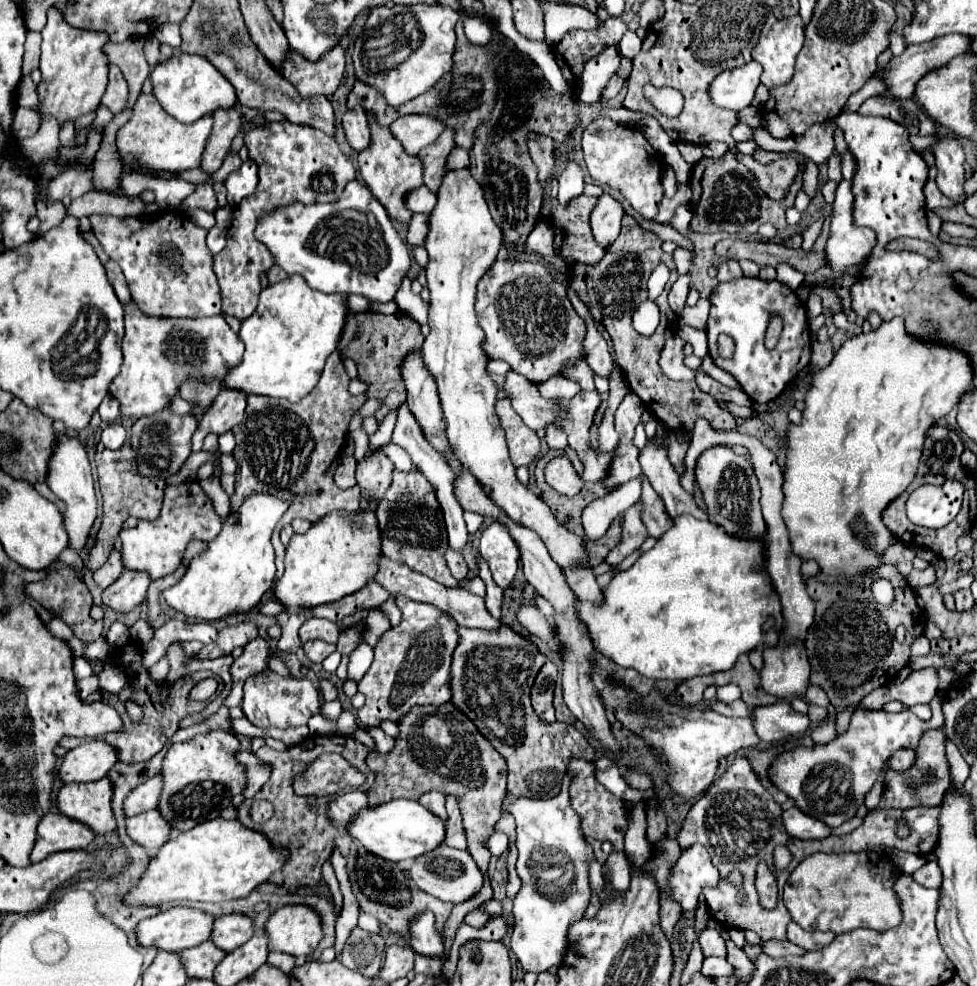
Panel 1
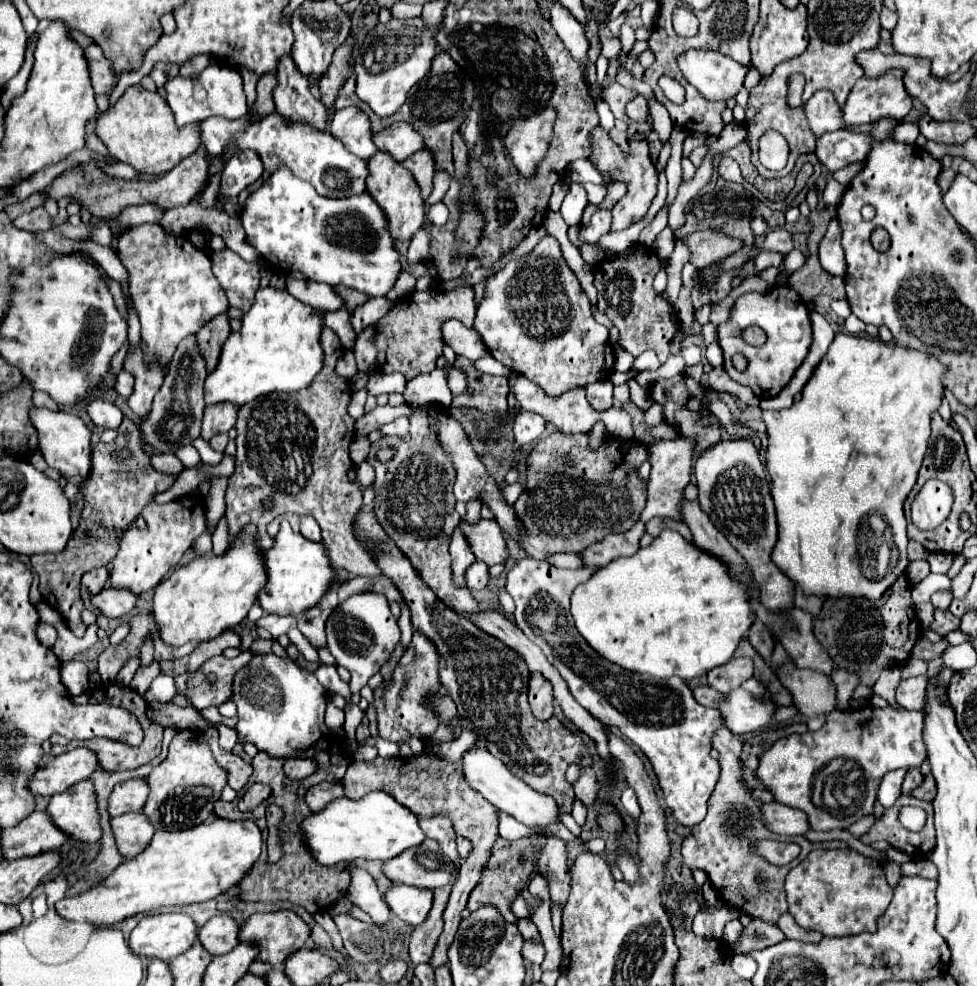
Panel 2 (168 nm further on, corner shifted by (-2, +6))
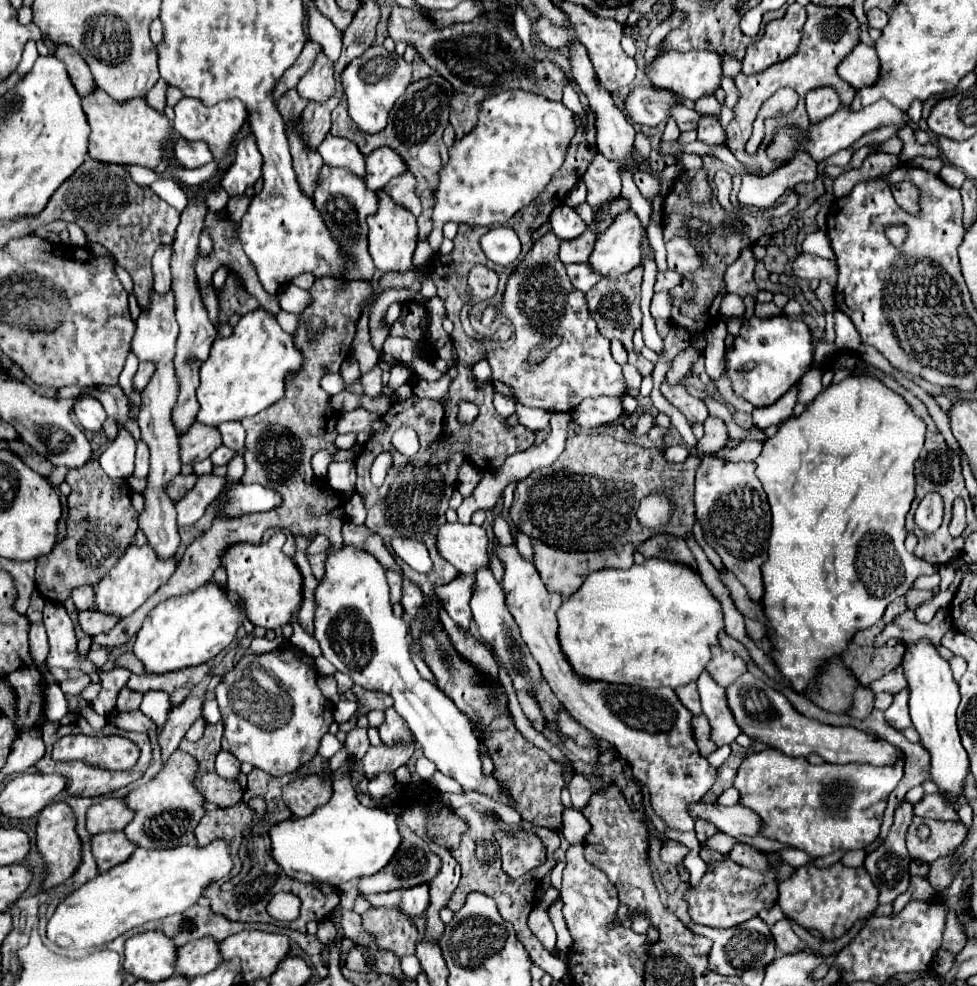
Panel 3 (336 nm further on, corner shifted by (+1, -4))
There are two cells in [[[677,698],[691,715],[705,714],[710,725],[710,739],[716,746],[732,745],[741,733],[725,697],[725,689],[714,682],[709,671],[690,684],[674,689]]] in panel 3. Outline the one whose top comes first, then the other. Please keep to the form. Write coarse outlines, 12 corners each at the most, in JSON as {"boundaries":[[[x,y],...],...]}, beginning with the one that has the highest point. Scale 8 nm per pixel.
{"boundaries":[[[709,671],[697,678],[702,713],[716,746],[741,733],[725,689]],[[696,681],[674,689],[691,715],[702,713]]]}

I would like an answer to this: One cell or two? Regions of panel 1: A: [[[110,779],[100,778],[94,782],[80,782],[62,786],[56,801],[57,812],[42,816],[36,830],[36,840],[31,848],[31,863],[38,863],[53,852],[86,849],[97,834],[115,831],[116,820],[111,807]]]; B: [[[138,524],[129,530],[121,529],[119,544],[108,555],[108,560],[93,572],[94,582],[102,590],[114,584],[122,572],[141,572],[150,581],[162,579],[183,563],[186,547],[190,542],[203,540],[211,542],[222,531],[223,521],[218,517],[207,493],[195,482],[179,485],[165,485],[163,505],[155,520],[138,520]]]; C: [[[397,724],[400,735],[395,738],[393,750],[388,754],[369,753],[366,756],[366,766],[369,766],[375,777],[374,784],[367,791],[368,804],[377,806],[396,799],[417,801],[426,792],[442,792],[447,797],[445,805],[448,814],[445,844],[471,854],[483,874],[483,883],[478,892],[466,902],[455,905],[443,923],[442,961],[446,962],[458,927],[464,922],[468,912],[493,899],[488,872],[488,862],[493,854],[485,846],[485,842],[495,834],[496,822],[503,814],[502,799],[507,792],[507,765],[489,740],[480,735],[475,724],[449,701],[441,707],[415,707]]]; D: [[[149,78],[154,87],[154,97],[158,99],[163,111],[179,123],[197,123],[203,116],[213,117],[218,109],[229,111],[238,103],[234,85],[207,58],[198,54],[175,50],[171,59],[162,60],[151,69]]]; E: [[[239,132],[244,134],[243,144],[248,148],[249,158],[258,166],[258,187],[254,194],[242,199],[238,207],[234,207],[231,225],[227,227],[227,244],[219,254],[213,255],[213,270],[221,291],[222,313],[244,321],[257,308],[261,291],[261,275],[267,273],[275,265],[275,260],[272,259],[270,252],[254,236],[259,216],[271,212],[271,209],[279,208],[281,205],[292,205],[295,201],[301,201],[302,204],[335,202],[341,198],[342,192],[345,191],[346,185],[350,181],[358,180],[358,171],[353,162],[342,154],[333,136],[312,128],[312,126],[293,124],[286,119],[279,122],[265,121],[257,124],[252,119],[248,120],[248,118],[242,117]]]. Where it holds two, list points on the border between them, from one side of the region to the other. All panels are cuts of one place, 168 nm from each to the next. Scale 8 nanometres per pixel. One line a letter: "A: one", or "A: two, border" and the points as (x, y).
A: two, border (58, 810), (60, 814), (80, 822), (95, 834)
B: two, border (119, 543), (118, 556), (121, 559), (121, 566), (125, 570)
C: two, border (447, 797), (452, 796), (457, 801), (467, 850)
D: one
E: one

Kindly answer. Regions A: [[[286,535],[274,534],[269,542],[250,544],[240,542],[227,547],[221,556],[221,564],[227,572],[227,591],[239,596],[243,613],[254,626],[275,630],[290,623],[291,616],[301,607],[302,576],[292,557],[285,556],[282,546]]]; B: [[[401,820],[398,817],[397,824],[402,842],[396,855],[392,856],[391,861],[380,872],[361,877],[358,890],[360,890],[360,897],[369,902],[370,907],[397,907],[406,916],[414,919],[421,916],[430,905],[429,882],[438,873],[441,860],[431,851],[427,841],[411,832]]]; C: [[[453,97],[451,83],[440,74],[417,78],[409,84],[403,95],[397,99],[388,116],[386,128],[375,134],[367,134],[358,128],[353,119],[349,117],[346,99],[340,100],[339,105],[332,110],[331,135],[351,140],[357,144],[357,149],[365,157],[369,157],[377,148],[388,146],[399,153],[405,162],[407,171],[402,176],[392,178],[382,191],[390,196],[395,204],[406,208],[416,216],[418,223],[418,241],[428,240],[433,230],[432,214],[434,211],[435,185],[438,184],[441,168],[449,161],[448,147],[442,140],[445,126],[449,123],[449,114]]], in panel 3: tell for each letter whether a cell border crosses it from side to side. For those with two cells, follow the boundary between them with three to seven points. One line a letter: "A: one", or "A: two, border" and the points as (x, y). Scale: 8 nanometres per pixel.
A: one
B: two, border (428, 883), (421, 882), (411, 887), (398, 887), (395, 890), (360, 893)
C: two, border (407, 171), (414, 177), (415, 192), (421, 205), (421, 210), (417, 217)

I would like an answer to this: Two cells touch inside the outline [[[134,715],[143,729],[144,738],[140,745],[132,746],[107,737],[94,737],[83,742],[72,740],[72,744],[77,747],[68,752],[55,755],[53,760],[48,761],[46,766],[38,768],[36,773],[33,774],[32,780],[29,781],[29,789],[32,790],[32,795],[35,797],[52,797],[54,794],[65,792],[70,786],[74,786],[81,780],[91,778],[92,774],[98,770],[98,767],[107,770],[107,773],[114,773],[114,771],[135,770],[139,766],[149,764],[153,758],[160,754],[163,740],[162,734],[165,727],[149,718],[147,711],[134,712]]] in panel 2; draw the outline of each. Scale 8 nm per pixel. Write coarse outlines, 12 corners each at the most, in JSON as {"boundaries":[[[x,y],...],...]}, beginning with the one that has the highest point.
{"boundaries":[[[134,712],[143,729],[140,745],[107,737],[77,747],[95,752],[107,773],[135,770],[160,754],[165,727]],[[85,746],[55,755],[29,781],[35,797],[52,797],[98,767]]]}

